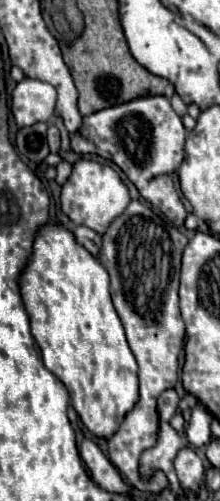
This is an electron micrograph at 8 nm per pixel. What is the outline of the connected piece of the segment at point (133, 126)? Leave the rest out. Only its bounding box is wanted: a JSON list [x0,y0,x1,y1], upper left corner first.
[69,96,187,226]

